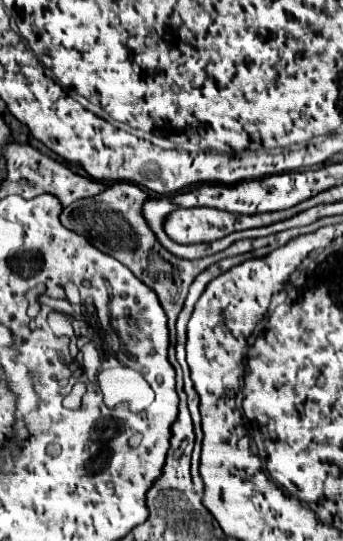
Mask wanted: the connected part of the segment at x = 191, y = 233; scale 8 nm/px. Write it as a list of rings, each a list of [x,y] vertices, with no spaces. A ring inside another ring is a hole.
[[[307,199],[301,205],[293,207],[293,209],[285,209],[281,211],[273,211],[273,213],[261,213],[261,215],[235,215],[227,211],[221,211],[208,207],[193,207],[193,209],[179,209],[173,211],[167,221],[165,221],[165,233],[169,233],[169,237],[177,243],[209,243],[209,241],[217,241],[233,231],[243,231],[243,229],[251,229],[251,227],[261,227],[261,225],[271,225],[277,223],[281,219],[289,219],[309,207],[315,207],[315,199]]]

